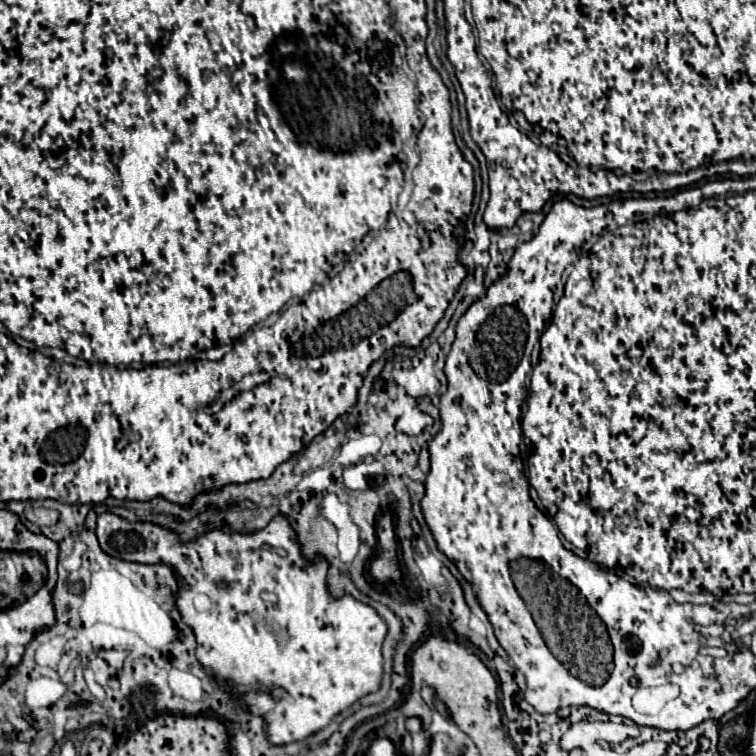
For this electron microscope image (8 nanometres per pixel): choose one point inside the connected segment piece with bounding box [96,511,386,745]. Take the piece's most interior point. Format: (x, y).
(325, 652)

